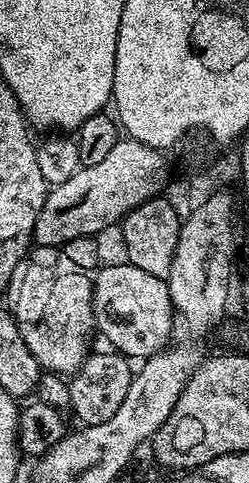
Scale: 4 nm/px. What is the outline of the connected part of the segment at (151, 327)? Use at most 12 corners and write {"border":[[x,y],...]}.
{"border":[[128,262],[92,277],[96,331],[126,358],[170,347],[169,285]]}

